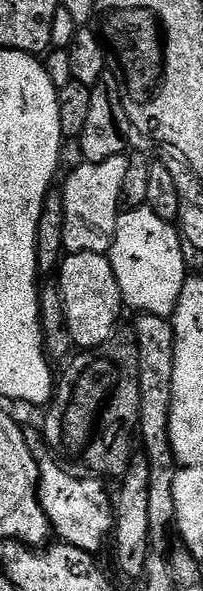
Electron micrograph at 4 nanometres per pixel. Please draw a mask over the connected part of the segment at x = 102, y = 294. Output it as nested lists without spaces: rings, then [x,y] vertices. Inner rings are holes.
[[[71,252],[59,265],[59,287],[65,307],[65,325],[74,345],[84,350],[94,348],[113,337],[118,331],[117,319],[123,313],[123,301],[119,282],[115,282],[115,270],[104,252]]]

